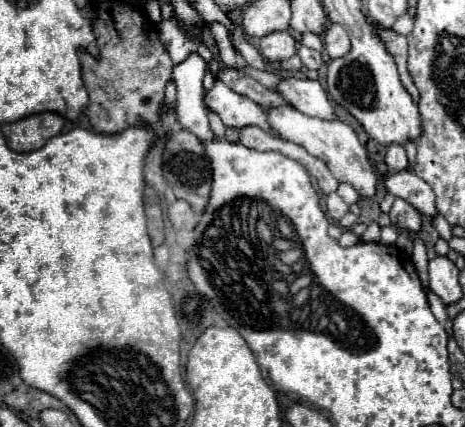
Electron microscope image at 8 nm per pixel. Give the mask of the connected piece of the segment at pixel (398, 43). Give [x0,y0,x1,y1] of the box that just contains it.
[379,28,419,100]

